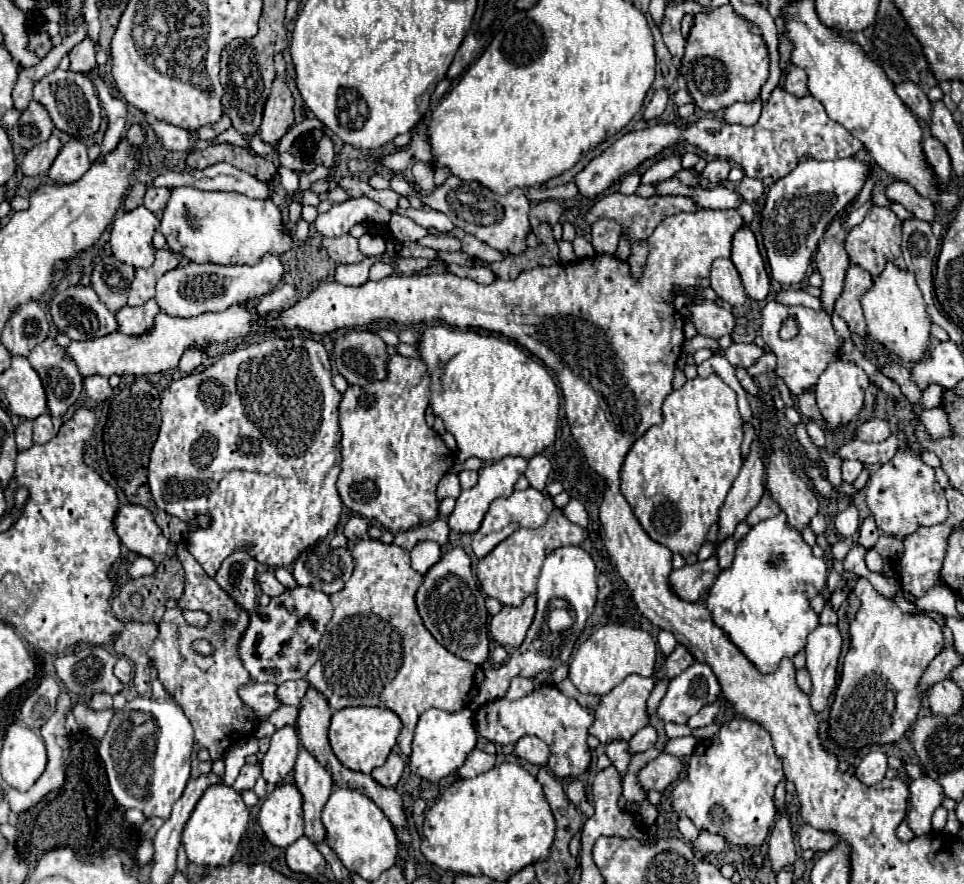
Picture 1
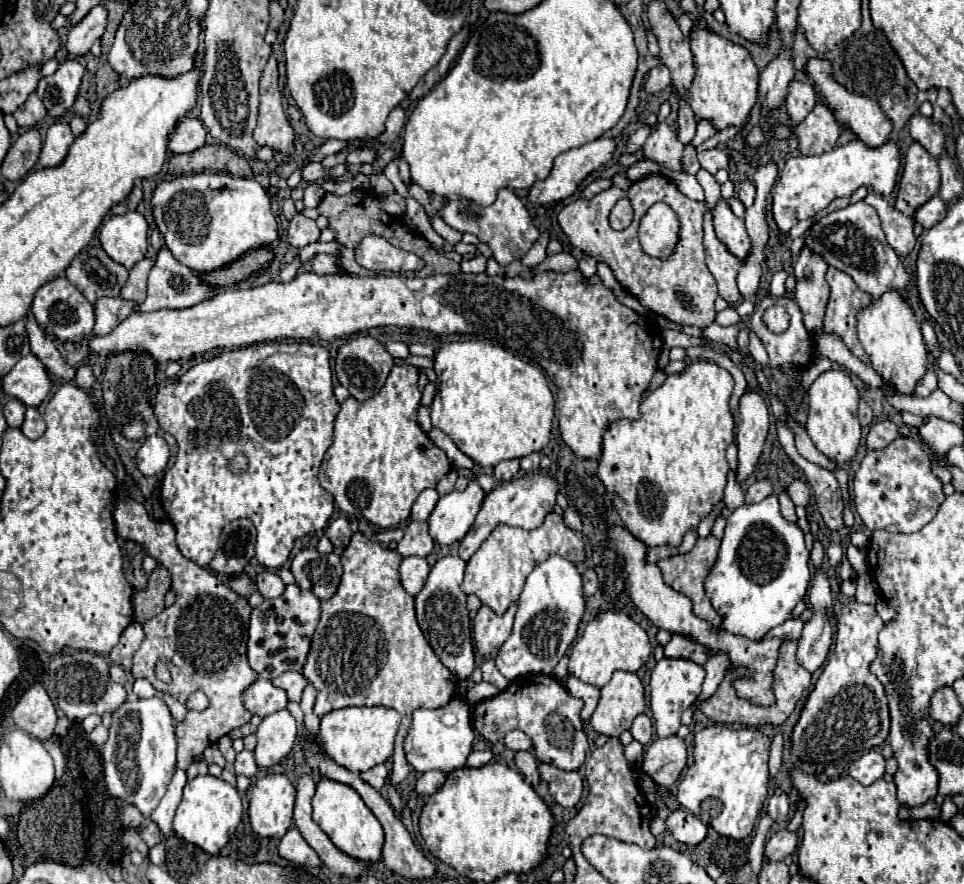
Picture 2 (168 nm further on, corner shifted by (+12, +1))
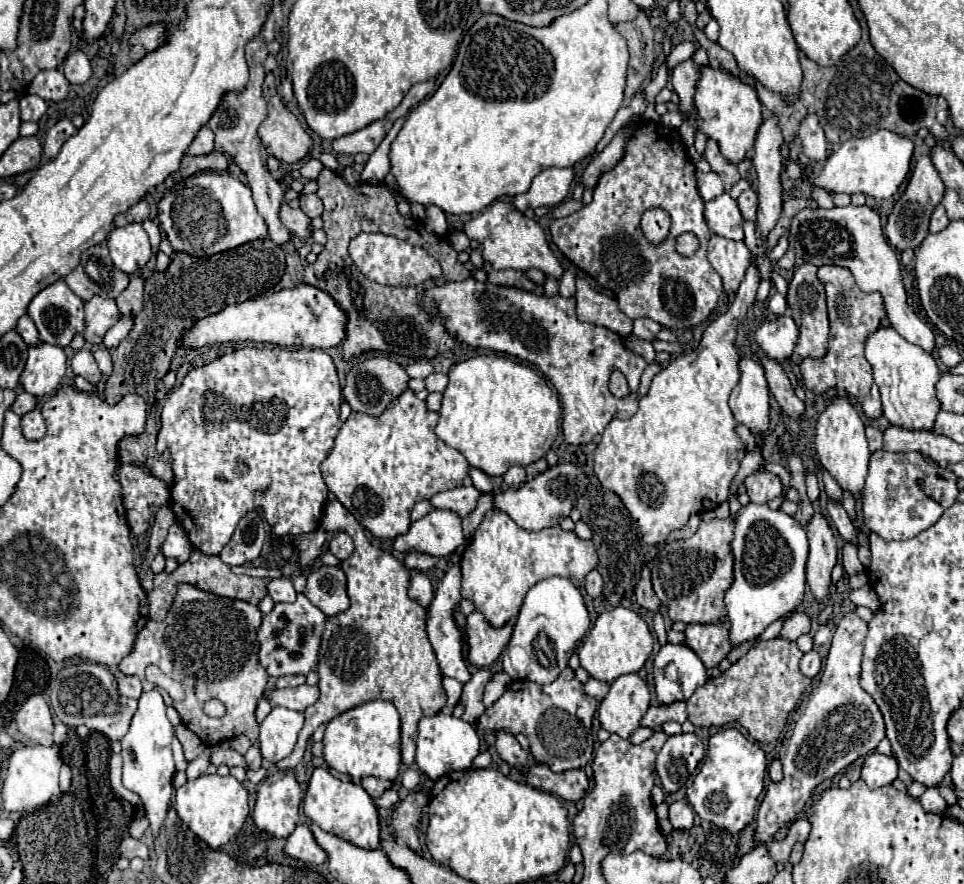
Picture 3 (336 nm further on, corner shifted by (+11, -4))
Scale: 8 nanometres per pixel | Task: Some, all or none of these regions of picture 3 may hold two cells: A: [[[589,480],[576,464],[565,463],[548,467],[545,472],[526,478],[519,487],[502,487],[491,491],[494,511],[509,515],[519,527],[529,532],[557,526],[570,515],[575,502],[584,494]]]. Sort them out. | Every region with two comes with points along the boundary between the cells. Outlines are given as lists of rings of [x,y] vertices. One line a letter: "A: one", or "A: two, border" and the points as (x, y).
A: one

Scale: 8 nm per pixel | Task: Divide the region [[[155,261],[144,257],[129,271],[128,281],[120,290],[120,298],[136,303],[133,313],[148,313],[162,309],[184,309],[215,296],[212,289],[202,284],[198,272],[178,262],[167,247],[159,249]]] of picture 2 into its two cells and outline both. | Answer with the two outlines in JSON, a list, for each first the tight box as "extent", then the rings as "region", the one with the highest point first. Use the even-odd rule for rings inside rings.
[{"extent":[133,247,215,313],"region":[[[161,247],[157,255],[152,271],[150,271],[147,279],[146,301],[140,305],[136,305],[133,313],[148,313],[162,309],[190,308],[202,302],[202,300],[207,300],[215,296],[212,289],[206,288],[206,285],[202,284],[201,278],[198,277],[198,272],[178,262],[167,247]]]},{"extent":[120,257,154,305],"region":[[[144,257],[143,260],[137,262],[129,271],[128,281],[124,283],[124,287],[120,290],[120,298],[129,300],[136,305],[142,304],[147,298],[147,279],[150,271],[152,271],[154,261]]]}]

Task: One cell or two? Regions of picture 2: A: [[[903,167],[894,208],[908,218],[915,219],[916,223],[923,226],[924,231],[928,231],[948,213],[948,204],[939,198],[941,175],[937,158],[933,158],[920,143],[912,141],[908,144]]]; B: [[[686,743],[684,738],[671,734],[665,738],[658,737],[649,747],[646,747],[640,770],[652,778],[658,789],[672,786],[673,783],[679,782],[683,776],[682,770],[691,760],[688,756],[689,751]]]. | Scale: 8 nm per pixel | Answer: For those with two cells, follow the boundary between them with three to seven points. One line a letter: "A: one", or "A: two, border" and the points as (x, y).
A: two, border (938, 195), (928, 199), (914, 213), (915, 218)
B: one

